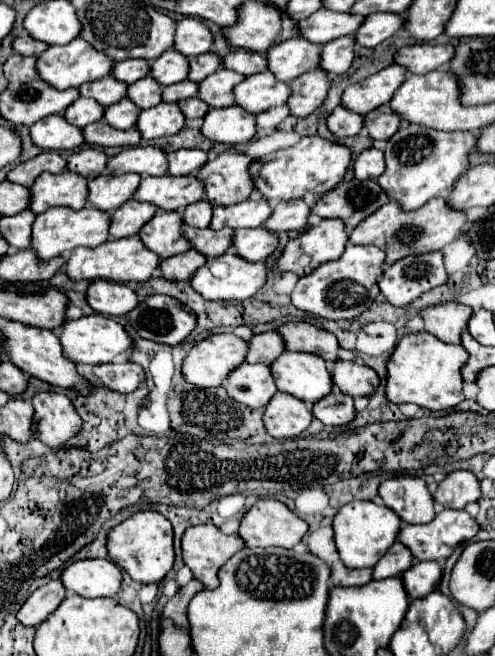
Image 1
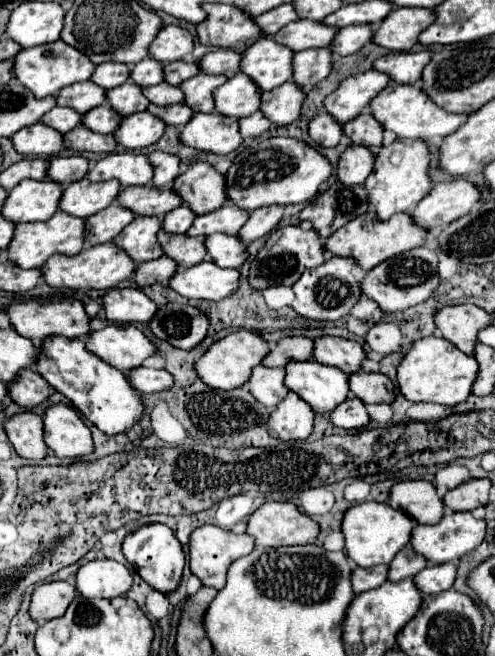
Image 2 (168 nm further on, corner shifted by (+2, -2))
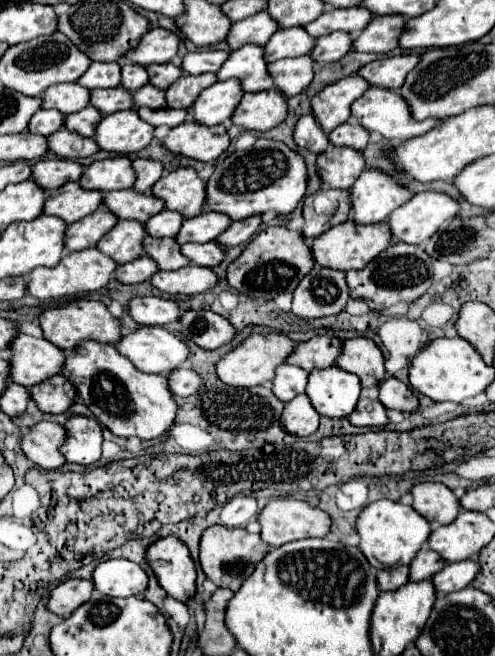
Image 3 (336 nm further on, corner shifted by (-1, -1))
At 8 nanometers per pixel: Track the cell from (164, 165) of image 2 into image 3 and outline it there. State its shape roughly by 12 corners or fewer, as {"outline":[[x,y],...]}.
{"outline":[[133,159],[133,189],[149,193],[161,179],[163,165],[153,159]]}

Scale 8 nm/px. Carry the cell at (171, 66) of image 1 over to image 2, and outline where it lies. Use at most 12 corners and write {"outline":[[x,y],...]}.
{"outline":[[146,58],[132,66],[132,82],[142,88],[164,80],[162,62]]}

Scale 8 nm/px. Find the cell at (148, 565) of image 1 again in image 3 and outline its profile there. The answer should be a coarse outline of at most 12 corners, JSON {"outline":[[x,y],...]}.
{"outline":[[177,537],[147,549],[169,597],[195,595],[195,561]]}

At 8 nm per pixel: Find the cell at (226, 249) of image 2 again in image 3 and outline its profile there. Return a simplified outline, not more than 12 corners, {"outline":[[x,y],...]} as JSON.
{"outline":[[215,241],[185,243],[181,253],[201,267],[217,267],[223,247]]}

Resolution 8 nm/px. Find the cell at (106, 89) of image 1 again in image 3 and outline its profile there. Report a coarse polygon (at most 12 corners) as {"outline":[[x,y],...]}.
{"outline":[[59,83],[43,91],[43,109],[63,115],[89,105],[89,89]]}

